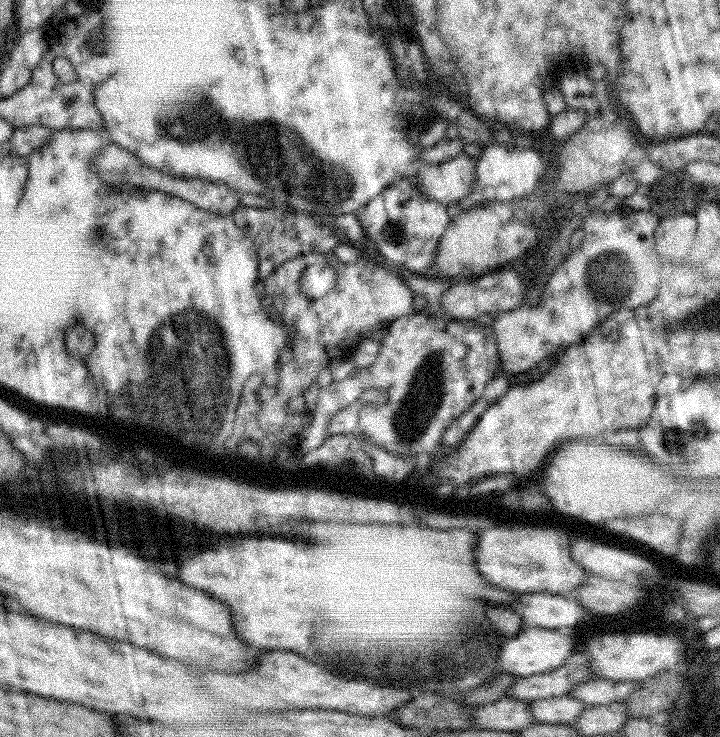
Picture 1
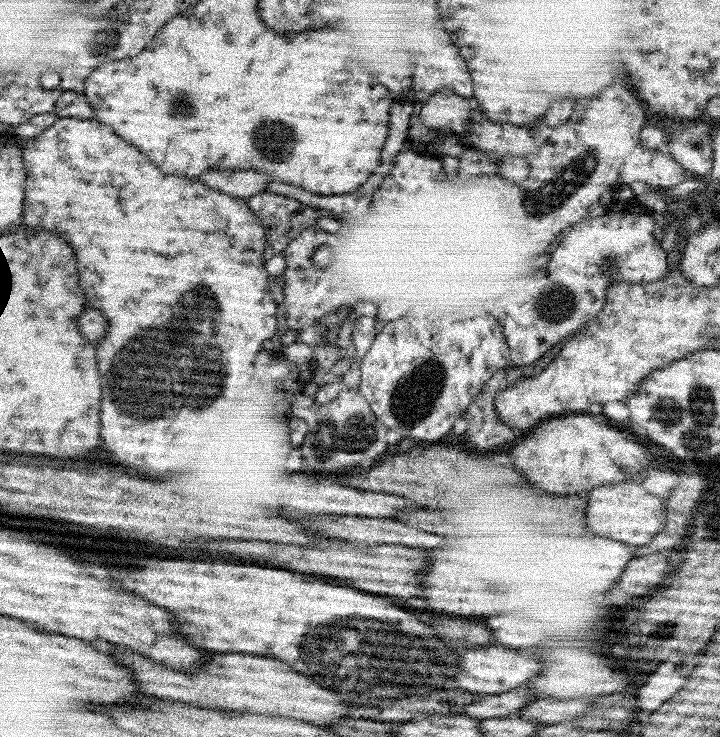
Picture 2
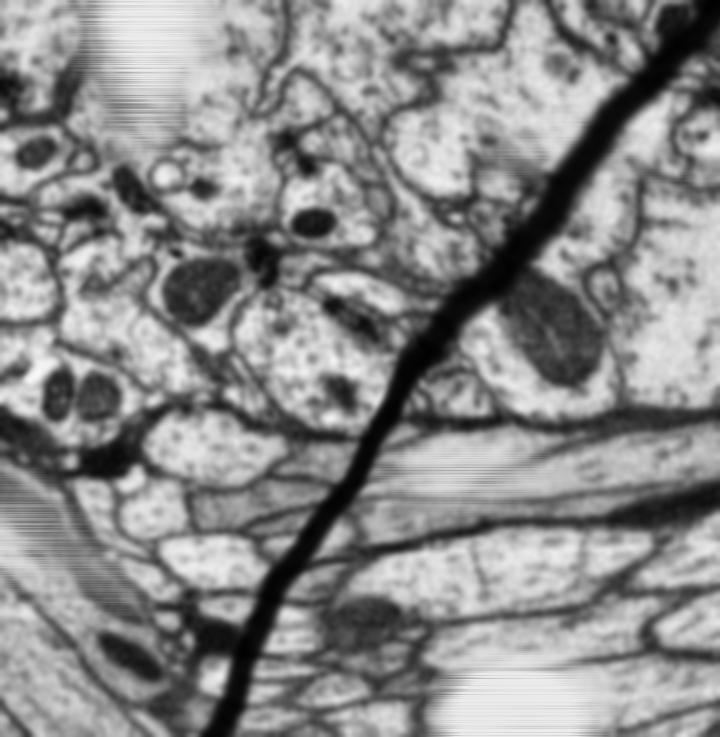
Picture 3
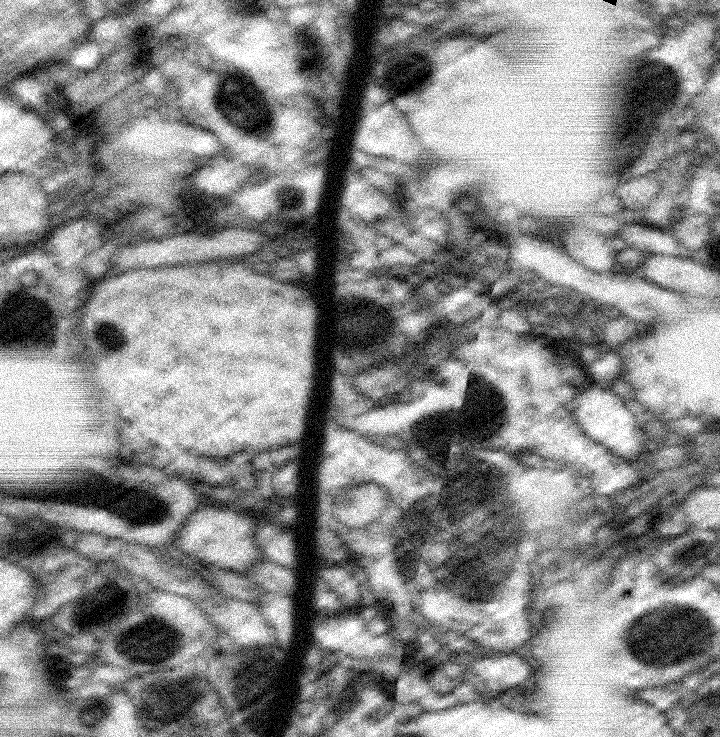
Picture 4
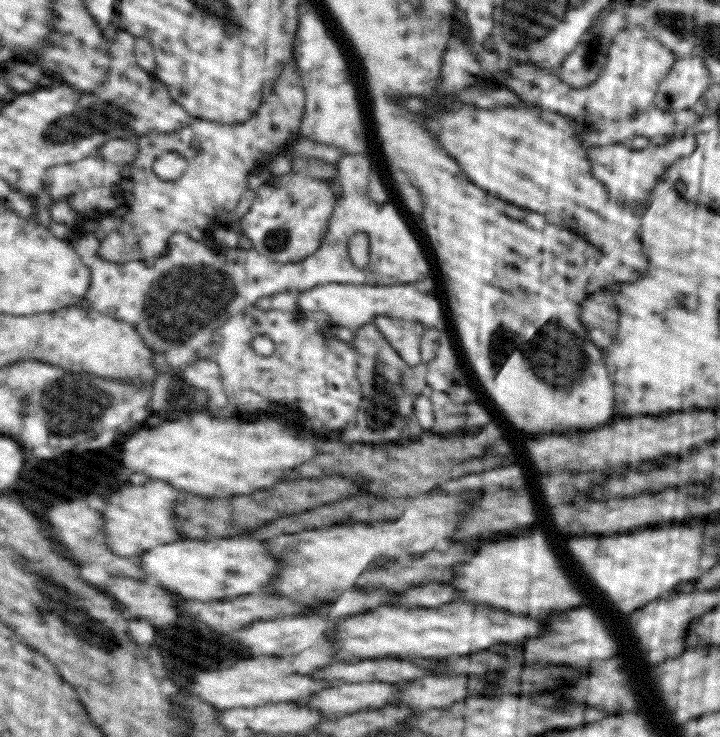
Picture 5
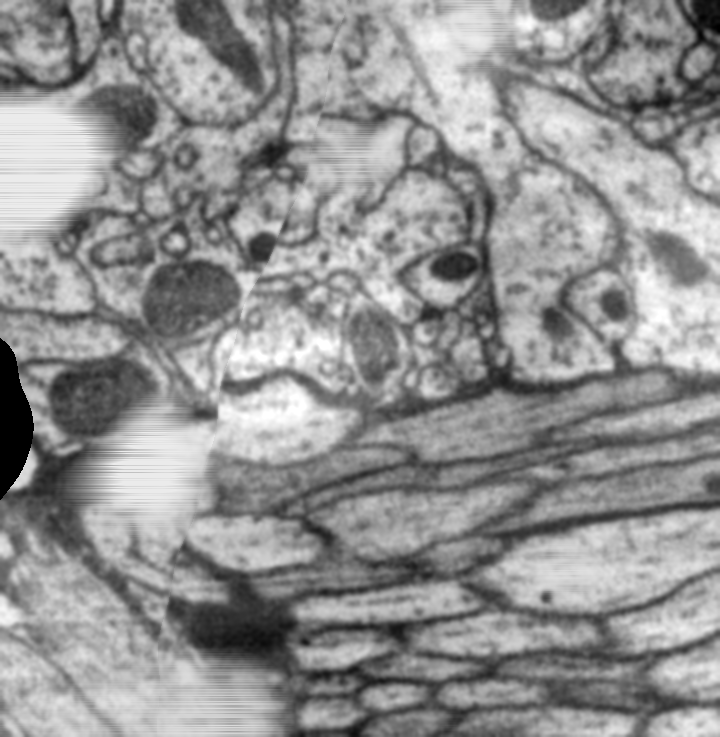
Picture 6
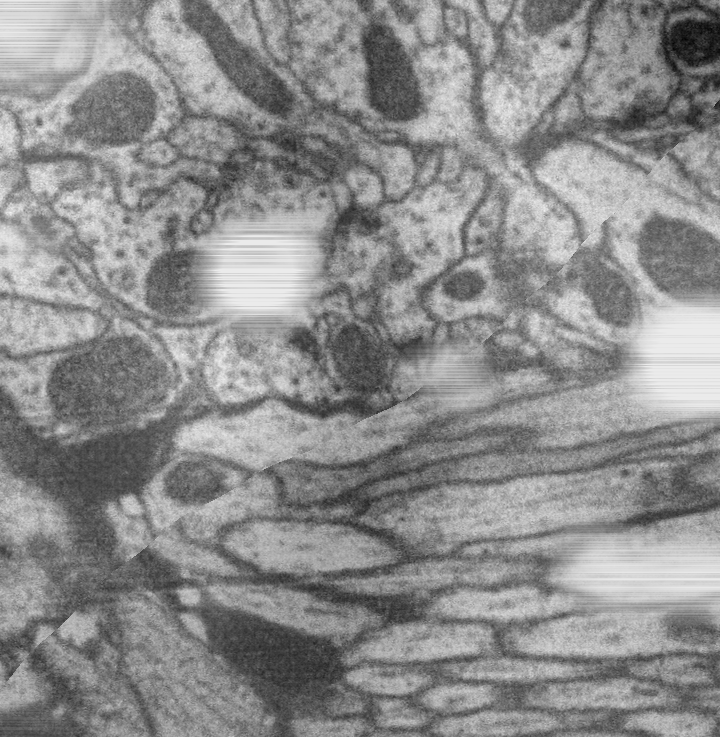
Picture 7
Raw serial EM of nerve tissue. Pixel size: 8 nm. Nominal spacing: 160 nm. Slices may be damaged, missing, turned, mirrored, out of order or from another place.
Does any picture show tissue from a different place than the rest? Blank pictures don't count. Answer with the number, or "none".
4

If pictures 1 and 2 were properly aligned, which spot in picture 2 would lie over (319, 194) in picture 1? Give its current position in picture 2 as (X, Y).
(323, 179)

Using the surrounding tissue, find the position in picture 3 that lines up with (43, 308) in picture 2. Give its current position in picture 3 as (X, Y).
(667, 276)

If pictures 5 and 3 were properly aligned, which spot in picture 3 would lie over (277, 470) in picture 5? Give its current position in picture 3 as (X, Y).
(303, 462)

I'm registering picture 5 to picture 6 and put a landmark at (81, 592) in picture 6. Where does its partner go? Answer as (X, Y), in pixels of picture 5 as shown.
(78, 589)

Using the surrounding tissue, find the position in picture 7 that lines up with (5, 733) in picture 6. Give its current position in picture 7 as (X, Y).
(19, 709)

